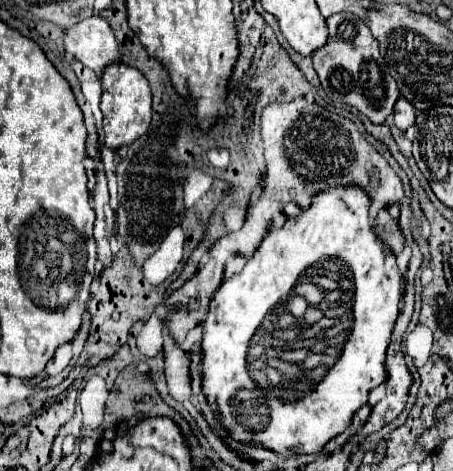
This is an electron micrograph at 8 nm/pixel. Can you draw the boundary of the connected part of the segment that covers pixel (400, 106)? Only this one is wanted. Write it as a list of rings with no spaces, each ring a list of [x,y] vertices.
[[[400,95],[400,99],[396,101],[396,107],[394,107],[394,123],[398,129],[408,129],[414,125],[414,119],[416,119],[416,113],[414,113],[414,107],[410,105],[410,101],[406,97]]]

